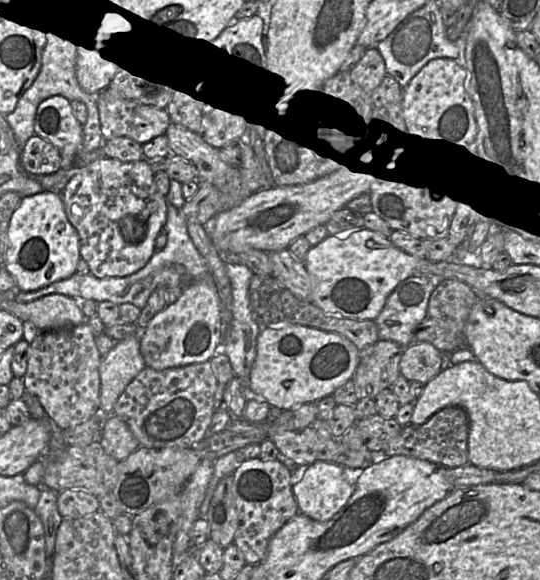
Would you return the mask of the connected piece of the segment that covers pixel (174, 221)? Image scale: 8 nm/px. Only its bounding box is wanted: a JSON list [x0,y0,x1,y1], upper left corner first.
[16,179,211,309]

